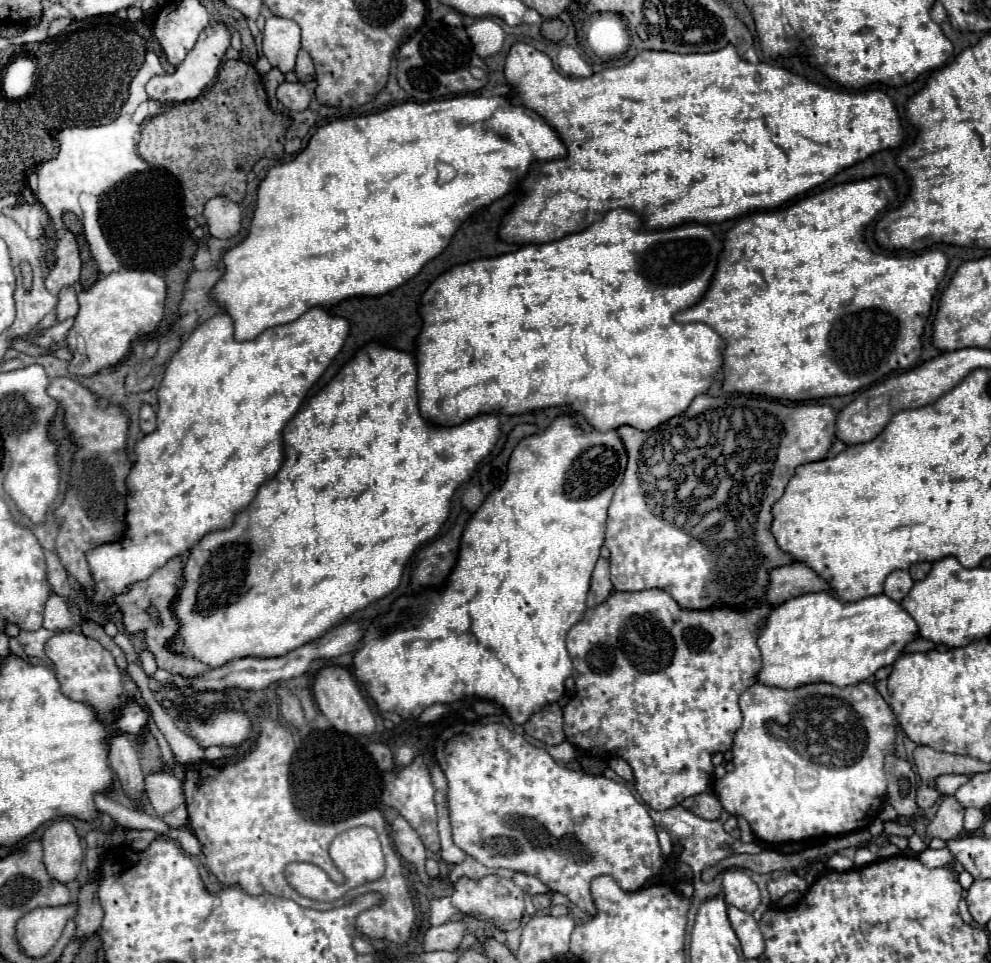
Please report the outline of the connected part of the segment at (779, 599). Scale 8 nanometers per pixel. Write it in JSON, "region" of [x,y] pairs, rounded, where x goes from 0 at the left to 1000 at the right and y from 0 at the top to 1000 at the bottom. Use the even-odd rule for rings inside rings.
{"region":[[[799,585],[787,591],[779,593],[779,607],[775,610],[775,620],[783,624],[785,628],[811,618],[811,616],[823,616],[823,614],[838,614],[840,610],[813,585]]]}

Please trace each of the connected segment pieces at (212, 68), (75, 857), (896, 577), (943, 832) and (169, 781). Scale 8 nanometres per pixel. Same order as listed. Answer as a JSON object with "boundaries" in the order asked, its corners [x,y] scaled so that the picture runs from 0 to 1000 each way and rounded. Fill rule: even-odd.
{"boundaries":[[[[214,24],[214,26],[210,26],[202,34],[200,45],[196,47],[196,51],[190,55],[190,59],[184,63],[184,67],[178,70],[178,74],[174,78],[159,78],[159,80],[153,80],[149,84],[147,94],[149,94],[151,103],[161,107],[161,109],[198,103],[208,90],[212,90],[216,86],[216,82],[220,78],[220,70],[224,65],[224,59],[226,59],[228,51],[232,49],[232,40],[234,40],[234,30],[228,24]]],[[[61,850],[44,863],[42,880],[44,898],[52,911],[69,917],[79,909],[85,892],[85,882],[77,859],[69,850]]],[[[900,593],[896,599],[894,599],[894,605],[892,605],[892,618],[898,620],[900,624],[908,626],[920,612],[920,601],[916,597],[916,593]]],[[[957,826],[949,834],[949,840],[934,865],[938,869],[949,869],[959,873],[959,871],[967,871],[971,863],[973,863],[973,838],[961,826]]],[[[151,803],[147,807],[147,826],[161,848],[186,834],[184,813],[170,803]]]]}

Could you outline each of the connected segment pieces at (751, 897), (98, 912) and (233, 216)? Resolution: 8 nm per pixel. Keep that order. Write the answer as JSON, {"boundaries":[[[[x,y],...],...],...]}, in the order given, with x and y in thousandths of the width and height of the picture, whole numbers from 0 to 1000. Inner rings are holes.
{"boundaries":[[[[735,902],[731,907],[729,927],[731,927],[731,934],[735,940],[751,944],[753,948],[759,948],[768,938],[765,919],[749,902]]],[[[93,913],[87,919],[83,919],[83,923],[81,923],[81,929],[79,929],[81,944],[75,952],[75,956],[77,956],[77,975],[85,975],[85,973],[97,969],[103,961],[105,946],[103,946],[101,936],[99,936],[99,921],[101,921],[101,915]]],[[[216,205],[206,215],[210,240],[220,248],[234,248],[244,238],[244,219],[228,205]]]]}

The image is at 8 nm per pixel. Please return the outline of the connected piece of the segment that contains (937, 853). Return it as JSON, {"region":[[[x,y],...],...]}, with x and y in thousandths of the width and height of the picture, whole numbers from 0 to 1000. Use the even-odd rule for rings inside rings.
{"region":[[[934,882],[926,888],[926,892],[934,900],[959,900],[965,894],[965,890],[959,886],[959,882]]]}

